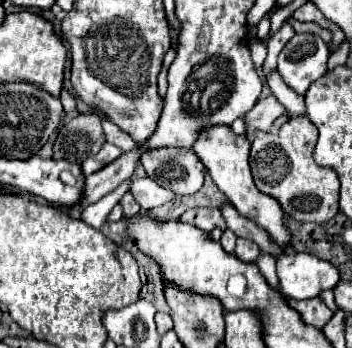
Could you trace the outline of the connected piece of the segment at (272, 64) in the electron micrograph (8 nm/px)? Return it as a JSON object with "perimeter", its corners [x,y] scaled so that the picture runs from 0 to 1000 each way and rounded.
{"perimeter":[[[807,63],[801,80],[767,103],[767,115],[761,115],[761,126],[756,126],[756,138],[761,138],[761,167],[756,167],[756,178],[750,178],[750,213],[761,213],[767,201],[784,195],[784,167],[790,167],[795,144],[813,132],[813,121],[818,121],[835,98],[841,98],[835,80],[830,80],[818,63]]]}

